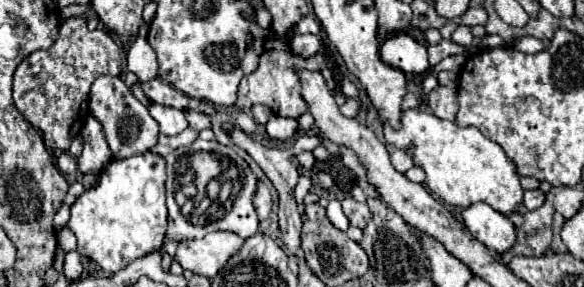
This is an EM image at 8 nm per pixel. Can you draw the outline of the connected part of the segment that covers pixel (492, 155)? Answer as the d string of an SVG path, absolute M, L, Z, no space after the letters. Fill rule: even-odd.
M405 110L401 128L393 130L385 124L385 138L395 148L407 148L413 154L413 162L427 174L429 190L451 206L467 208L477 202L485 202L497 212L509 216L519 210L523 202L523 188L513 160L505 154L501 144L485 138L477 128L459 128L455 122L441 120L433 112Z

